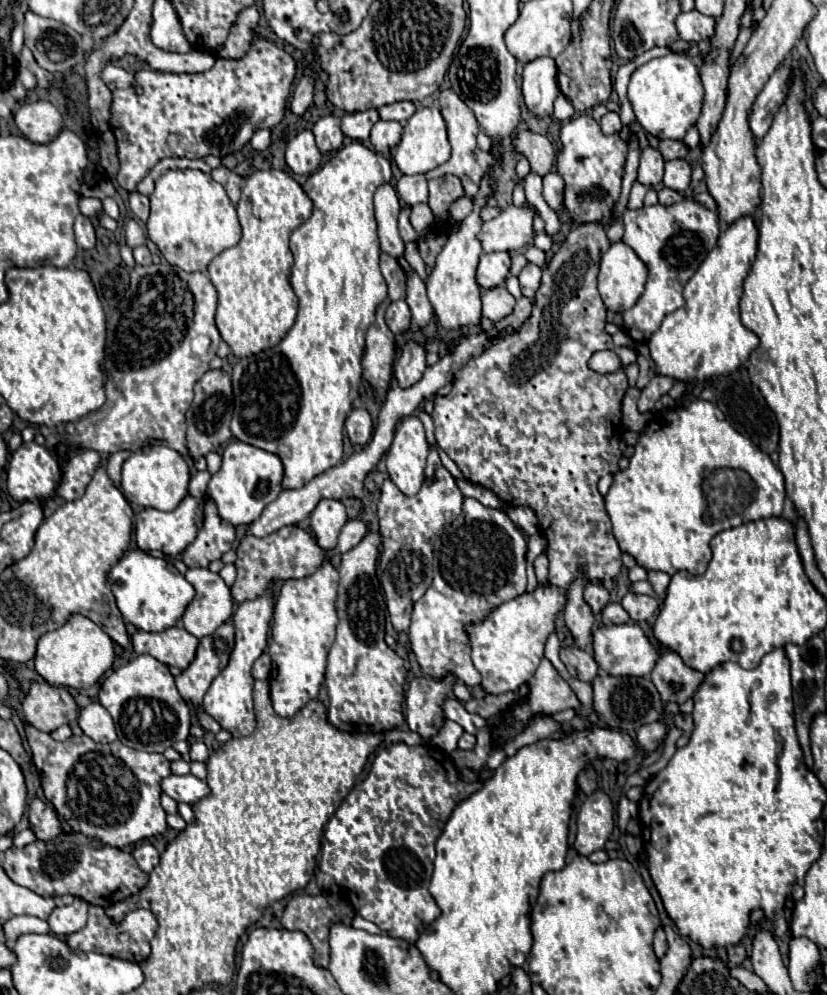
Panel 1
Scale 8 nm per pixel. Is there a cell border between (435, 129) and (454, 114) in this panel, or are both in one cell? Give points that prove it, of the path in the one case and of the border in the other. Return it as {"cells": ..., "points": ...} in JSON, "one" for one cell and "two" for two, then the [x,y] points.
{"cells":"two","points":[[426,175],[431,170],[445,164],[451,157],[452,150],[443,115],[436,104]]}

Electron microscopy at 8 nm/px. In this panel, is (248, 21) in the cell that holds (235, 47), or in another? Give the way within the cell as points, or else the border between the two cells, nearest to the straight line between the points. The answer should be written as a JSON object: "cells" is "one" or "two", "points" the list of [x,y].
{"cells":"one","points":[[244,32]]}

